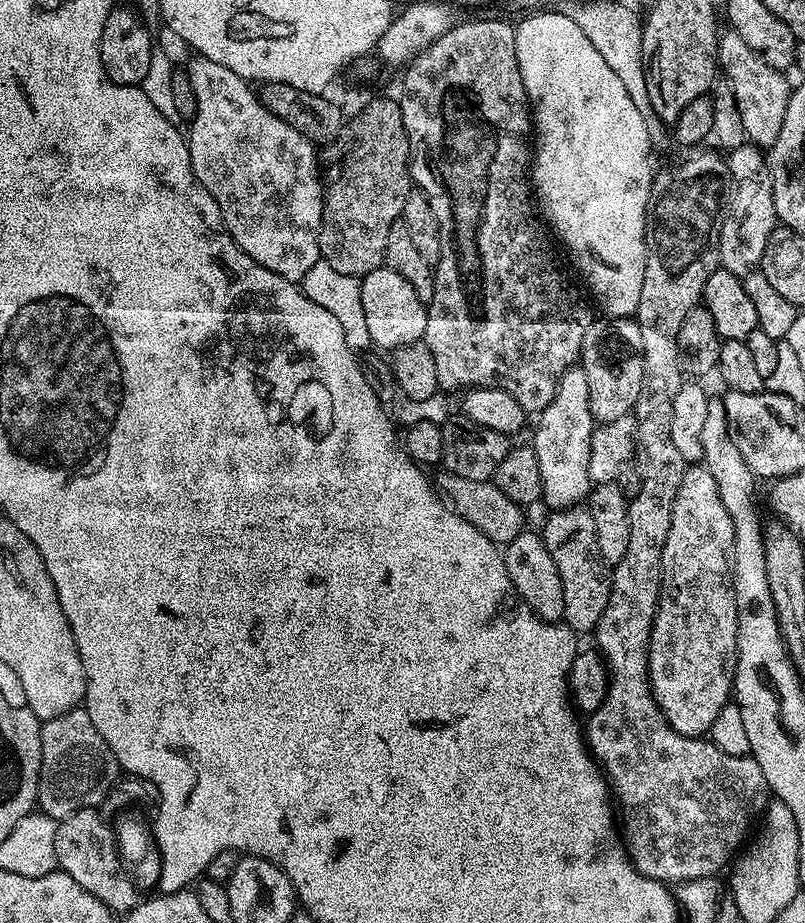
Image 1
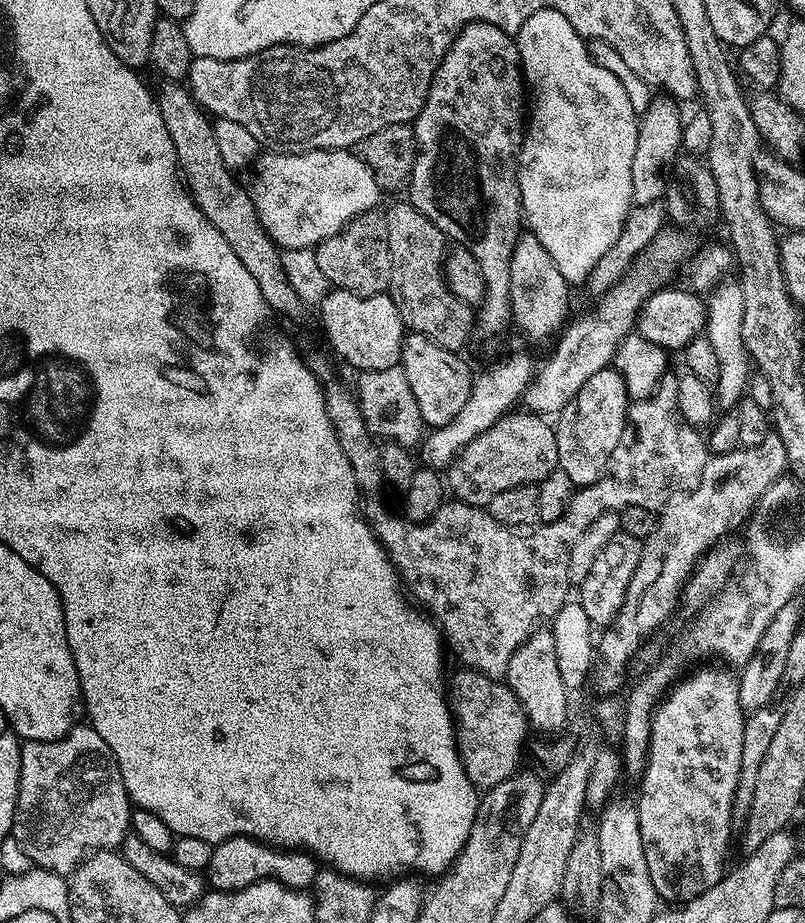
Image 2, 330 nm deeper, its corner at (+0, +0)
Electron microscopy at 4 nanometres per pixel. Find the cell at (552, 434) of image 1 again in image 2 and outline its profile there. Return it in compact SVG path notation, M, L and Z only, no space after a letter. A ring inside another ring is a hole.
M530 230L525 231L517 240L510 258L510 302L515 327L520 327L532 340L555 337L569 319L568 291L569 282L562 278L554 258L546 254L546 246L542 246Z

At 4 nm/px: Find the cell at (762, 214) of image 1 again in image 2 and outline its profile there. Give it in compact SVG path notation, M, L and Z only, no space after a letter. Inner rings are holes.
M724 282L713 288L706 300L708 309L706 334L710 338L710 343L714 345L714 355L718 358L718 382L714 385L714 391L717 405L724 410L735 409L740 401L745 399L748 382L754 372L742 338L742 314L744 313L742 290L739 283L728 283Z

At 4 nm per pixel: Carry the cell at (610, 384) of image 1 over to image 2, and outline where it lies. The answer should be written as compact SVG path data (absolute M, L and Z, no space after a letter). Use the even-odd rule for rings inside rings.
M609 366L598 370L598 374L586 381L586 386L578 390L575 400L558 413L555 421L558 442L558 468L569 478L573 486L587 486L598 482L608 471L610 454L622 438L622 430L628 417L628 391L622 374Z

